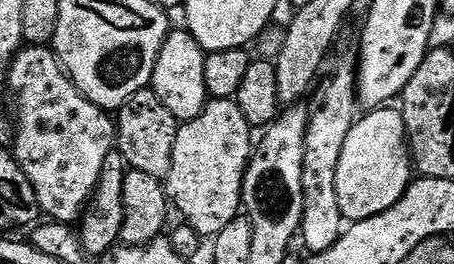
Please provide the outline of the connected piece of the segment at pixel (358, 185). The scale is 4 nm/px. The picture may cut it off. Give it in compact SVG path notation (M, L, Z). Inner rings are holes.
M379 108L363 113L344 140L344 152L340 152L336 168L336 200L343 219L364 224L385 210L395 209L411 181L412 159L401 109Z

